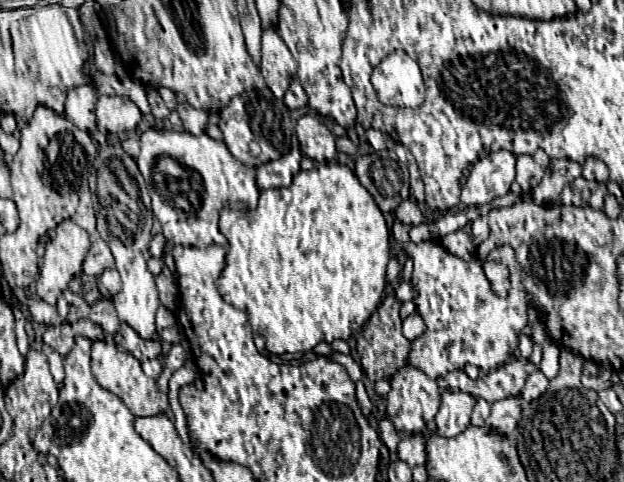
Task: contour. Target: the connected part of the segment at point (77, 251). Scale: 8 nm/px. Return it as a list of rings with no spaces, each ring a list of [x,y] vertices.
[[[63,221],[57,225],[55,229],[55,237],[51,239],[51,243],[45,247],[45,257],[43,257],[43,267],[41,267],[41,273],[39,273],[39,279],[37,279],[37,295],[49,303],[49,305],[55,305],[57,303],[57,297],[63,293],[63,289],[67,287],[67,283],[71,281],[71,277],[75,273],[79,273],[81,269],[81,263],[85,259],[89,251],[89,235],[87,231],[83,231],[77,223],[73,221]]]

